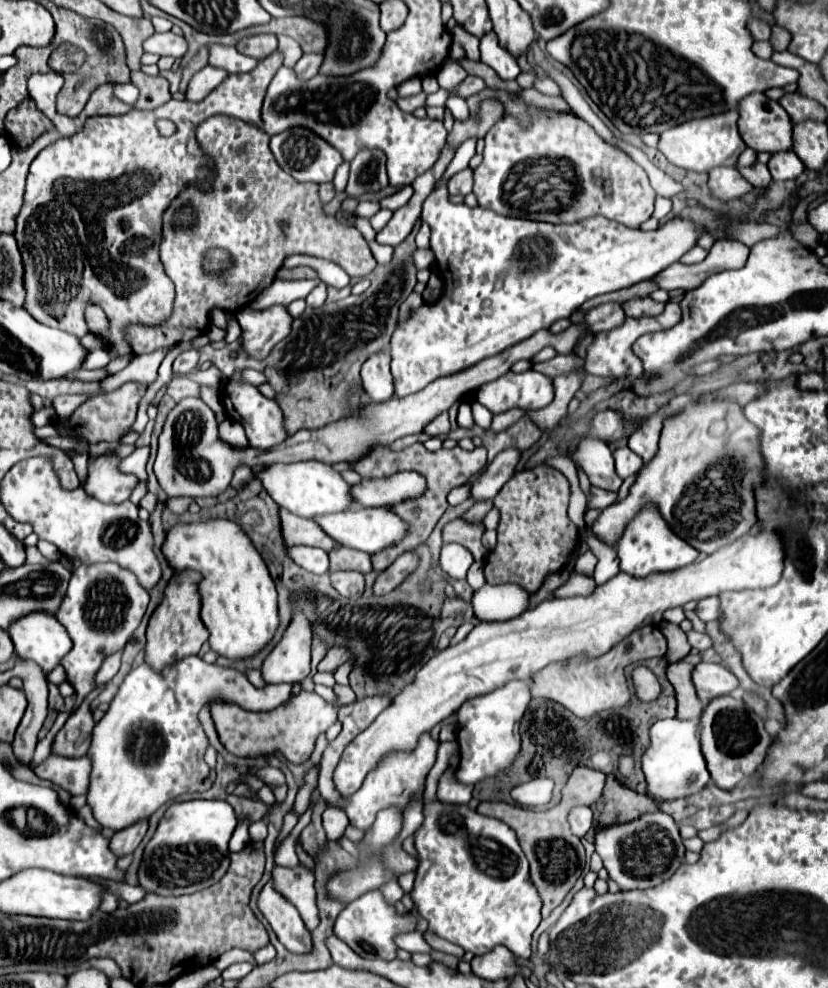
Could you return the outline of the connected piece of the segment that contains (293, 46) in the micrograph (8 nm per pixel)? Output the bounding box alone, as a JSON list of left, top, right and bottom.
[277,35,303,69]

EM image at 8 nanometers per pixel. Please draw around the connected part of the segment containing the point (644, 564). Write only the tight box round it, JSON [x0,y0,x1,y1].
[617,503,699,577]

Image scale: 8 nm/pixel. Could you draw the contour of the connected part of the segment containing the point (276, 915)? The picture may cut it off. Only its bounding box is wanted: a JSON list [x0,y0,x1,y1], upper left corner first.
[259,881,313,955]

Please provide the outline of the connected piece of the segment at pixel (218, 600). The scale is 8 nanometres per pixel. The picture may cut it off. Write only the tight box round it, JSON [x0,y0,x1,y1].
[161,519,279,659]

